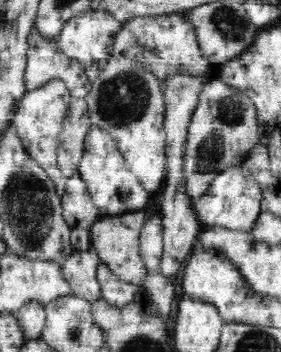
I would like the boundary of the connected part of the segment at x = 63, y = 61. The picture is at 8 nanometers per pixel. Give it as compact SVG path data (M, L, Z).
M34 28L29 44L24 78L26 92L37 90L55 79L60 79L69 89L71 99L86 98L92 88L88 74L82 72L82 66L78 66L78 62L71 62L63 55L57 42L38 35Z

